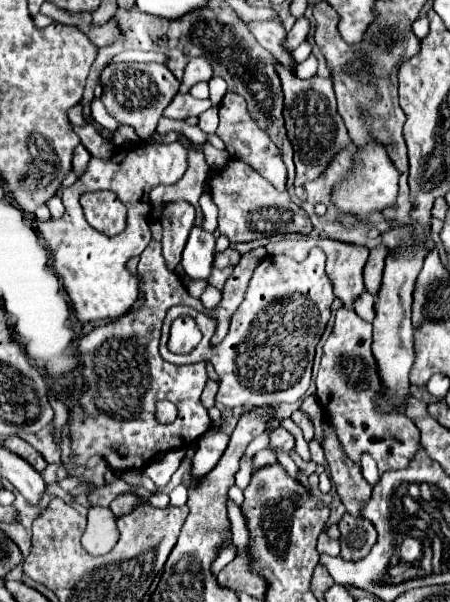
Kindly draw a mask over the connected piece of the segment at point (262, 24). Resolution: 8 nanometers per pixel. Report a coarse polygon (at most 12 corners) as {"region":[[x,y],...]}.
{"region":[[253,21],[249,31],[281,65],[293,71],[287,35],[277,21]]}

